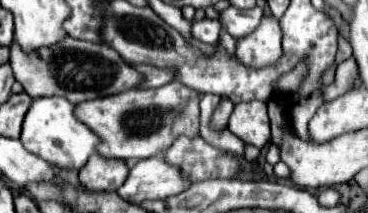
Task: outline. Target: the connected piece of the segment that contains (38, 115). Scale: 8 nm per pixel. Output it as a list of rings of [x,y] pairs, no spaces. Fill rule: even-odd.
[[[35,98],[25,120],[23,120],[23,132],[21,132],[23,146],[47,160],[53,166],[59,168],[73,168],[79,170],[85,166],[89,156],[95,152],[95,144],[99,142],[93,132],[81,124],[73,116],[73,104],[65,98]]]

